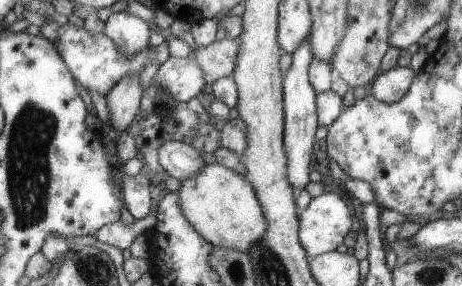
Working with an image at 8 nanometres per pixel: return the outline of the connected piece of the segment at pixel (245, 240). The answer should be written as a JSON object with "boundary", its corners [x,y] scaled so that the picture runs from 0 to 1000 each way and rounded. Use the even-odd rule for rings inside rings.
{"boundary":[[[476,573],[444,577],[426,615],[396,626],[383,664],[383,717],[398,759],[461,860],[539,888],[548,857],[580,811],[578,752],[554,689],[554,664],[524,612]]]}

